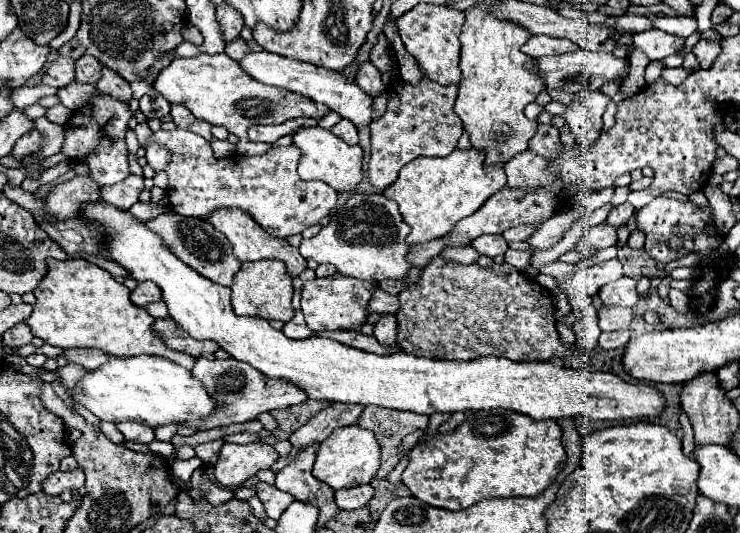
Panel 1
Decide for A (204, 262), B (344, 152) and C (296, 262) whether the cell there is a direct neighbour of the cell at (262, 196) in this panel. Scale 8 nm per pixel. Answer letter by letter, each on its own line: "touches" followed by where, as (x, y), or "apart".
A: touches (187, 216)
B: touches (310, 180)
C: touches (252, 218)

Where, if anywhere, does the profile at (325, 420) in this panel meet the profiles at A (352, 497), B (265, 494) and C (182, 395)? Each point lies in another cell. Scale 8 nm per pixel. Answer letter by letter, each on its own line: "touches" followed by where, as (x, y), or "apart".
A: apart
B: apart
C: apart

